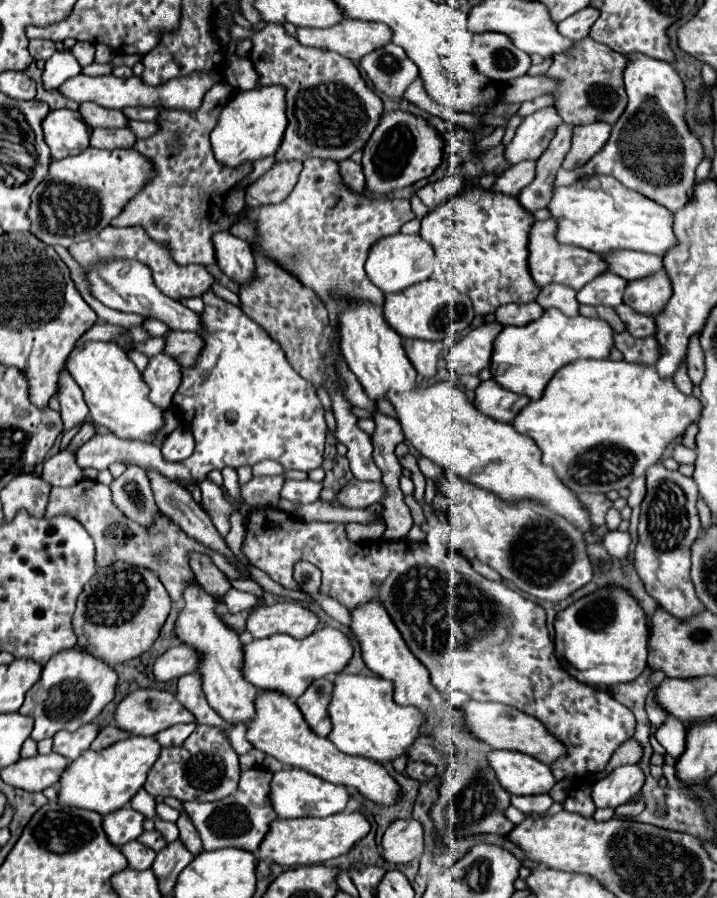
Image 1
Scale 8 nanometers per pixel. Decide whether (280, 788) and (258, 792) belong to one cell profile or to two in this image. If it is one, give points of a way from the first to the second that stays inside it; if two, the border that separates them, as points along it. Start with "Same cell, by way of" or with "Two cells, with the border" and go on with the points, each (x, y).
Two cells, with the border (273, 774), (273, 778), (270, 784), (269, 801), (272, 805), (272, 808), (275, 808), (277, 819)

